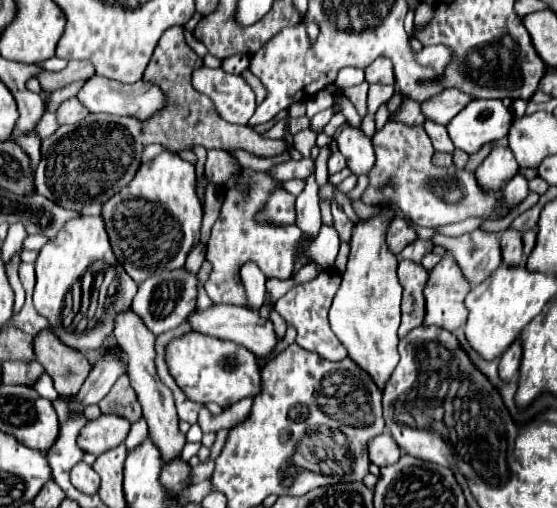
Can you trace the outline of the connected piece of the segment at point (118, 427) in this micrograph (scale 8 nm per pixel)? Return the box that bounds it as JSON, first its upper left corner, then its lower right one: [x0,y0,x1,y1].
[77,415,129,455]

